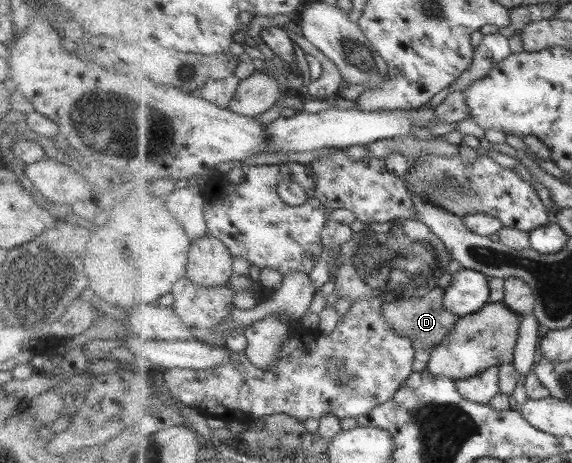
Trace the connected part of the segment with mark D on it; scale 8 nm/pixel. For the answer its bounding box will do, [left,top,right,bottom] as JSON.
[382,287,466,352]

